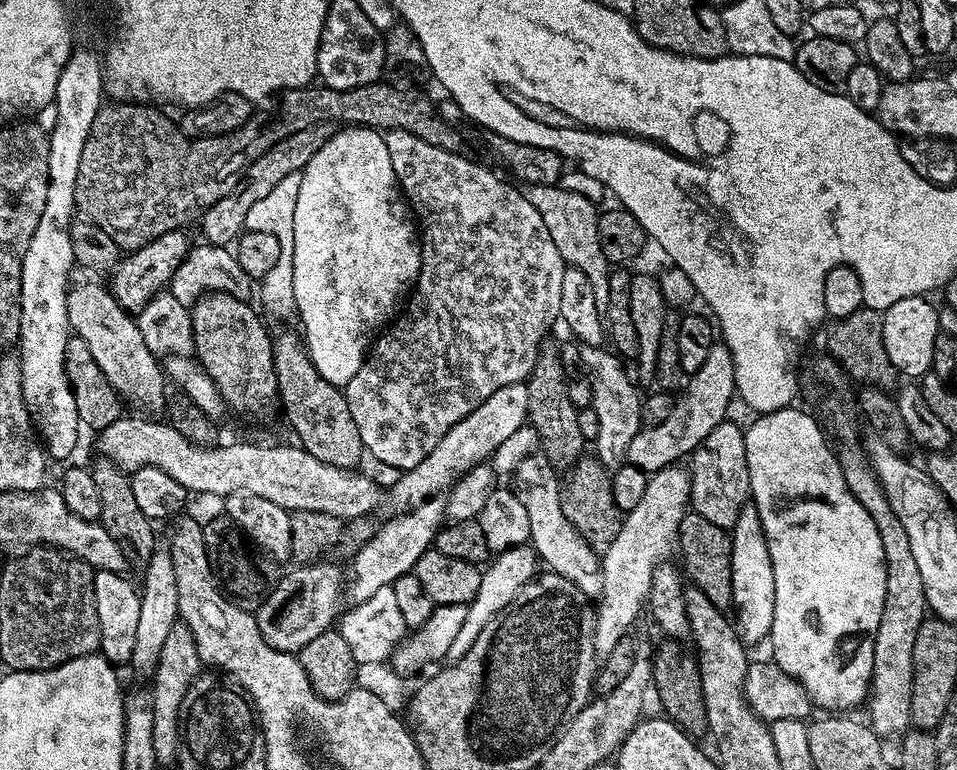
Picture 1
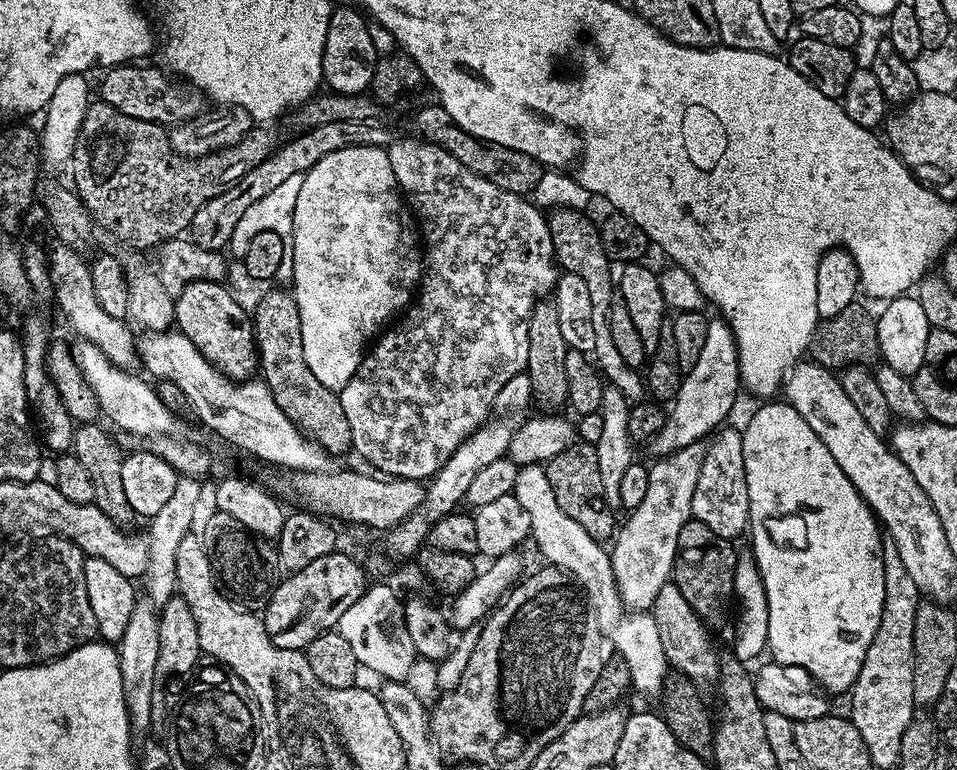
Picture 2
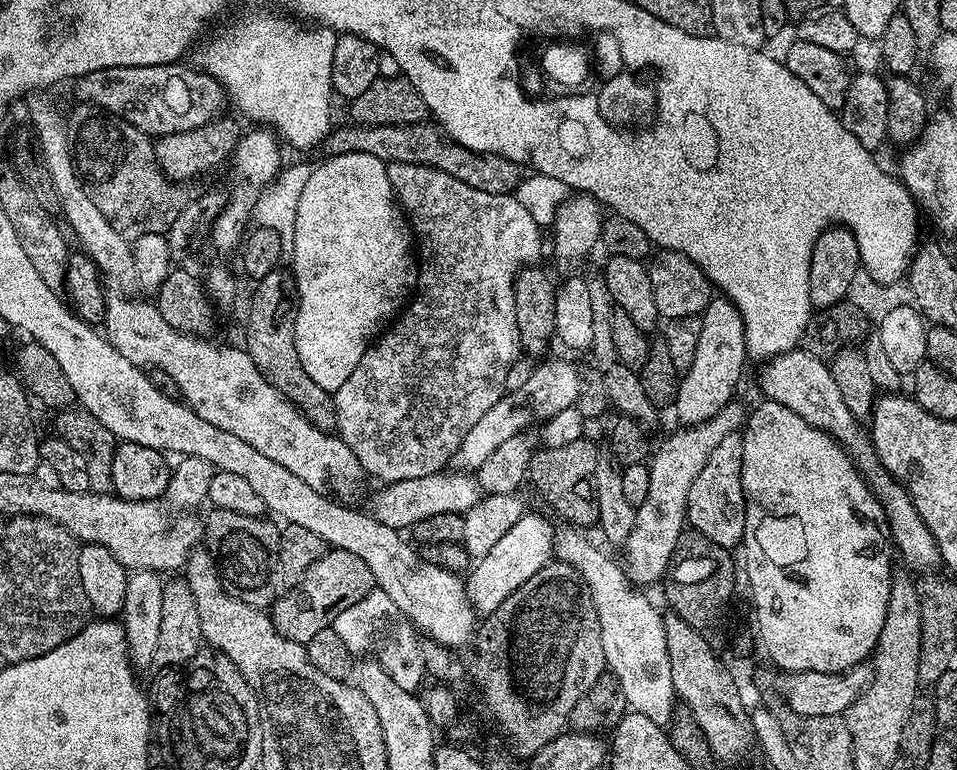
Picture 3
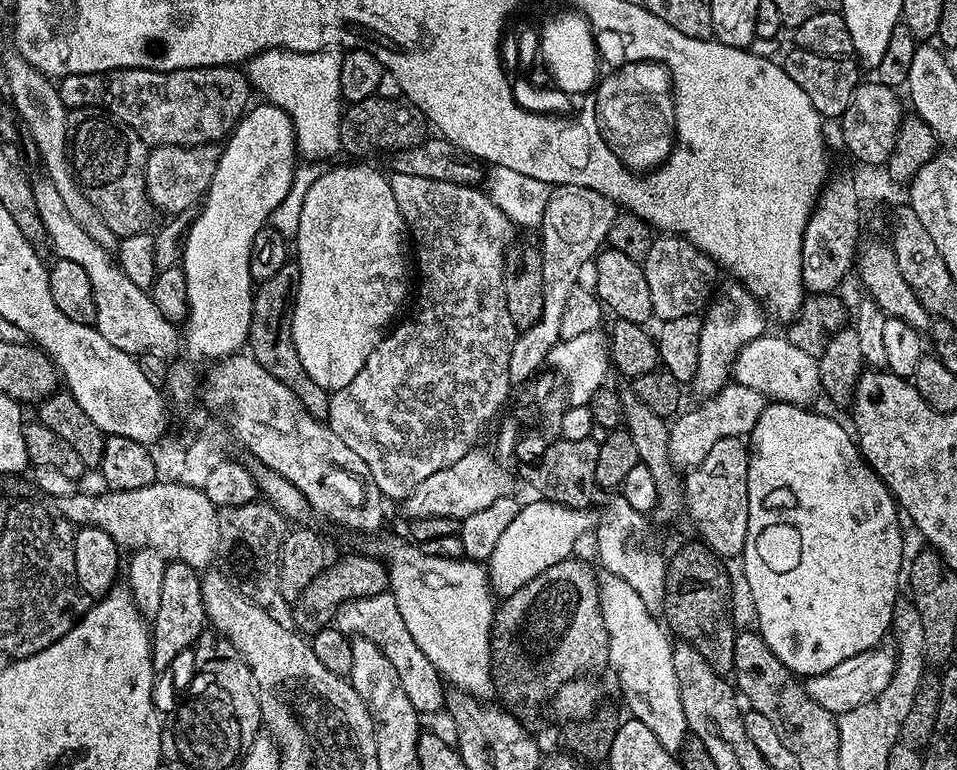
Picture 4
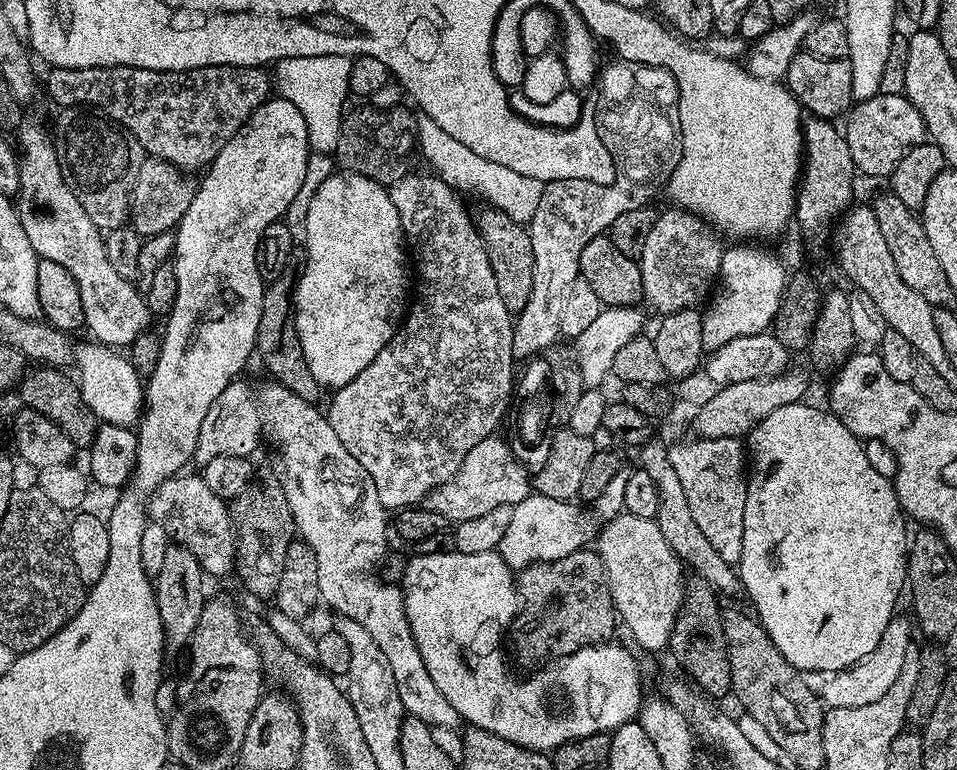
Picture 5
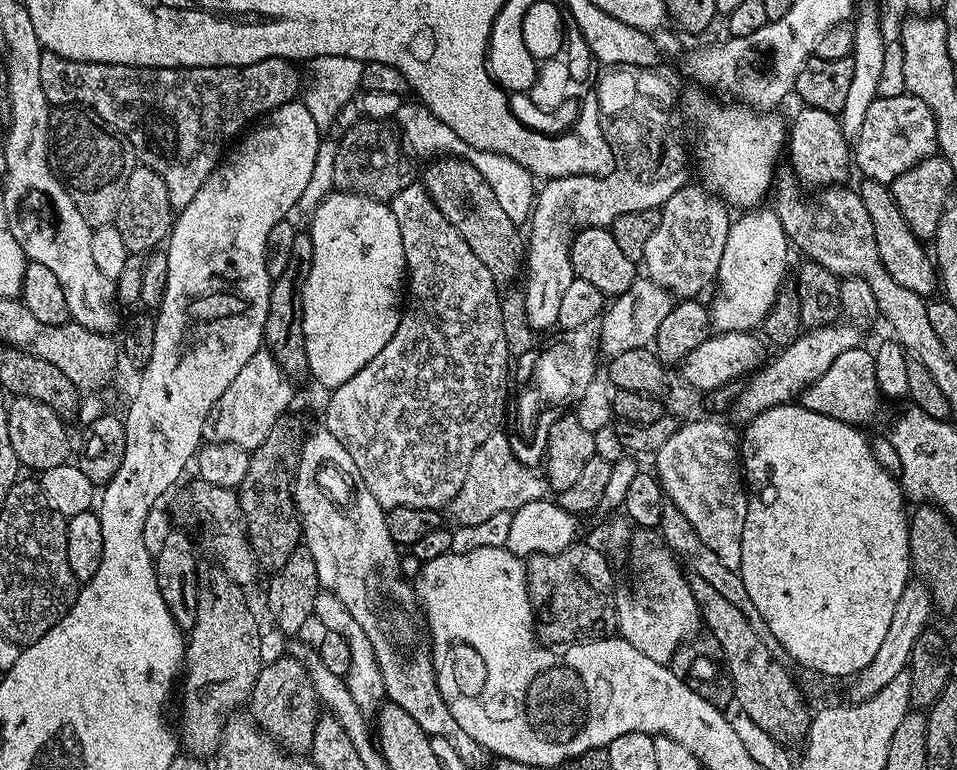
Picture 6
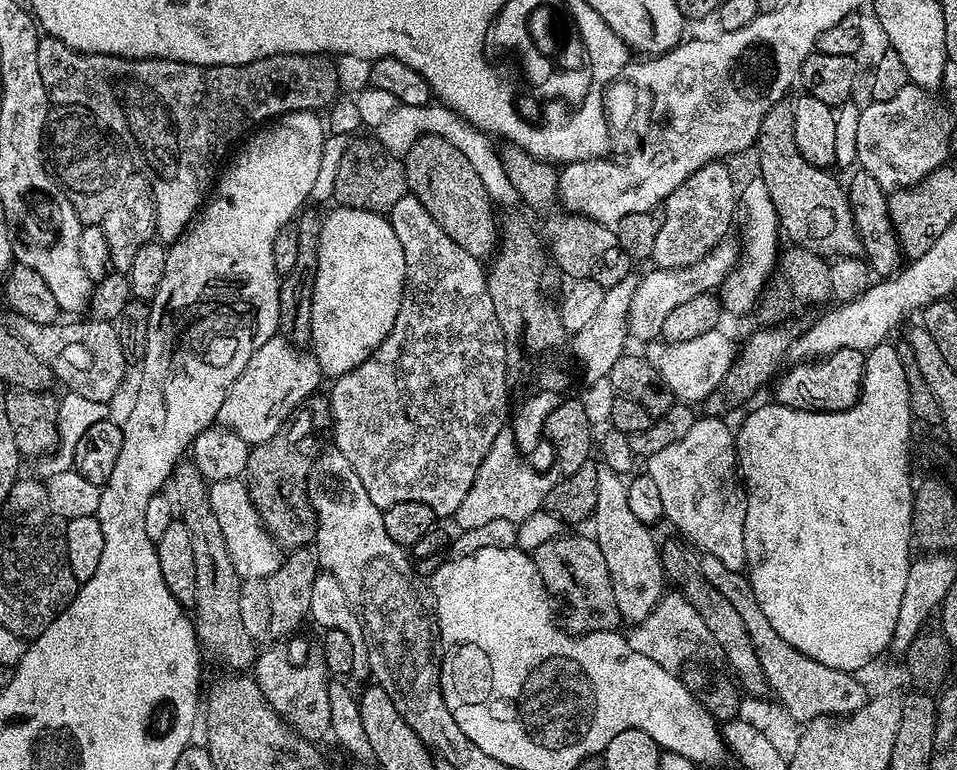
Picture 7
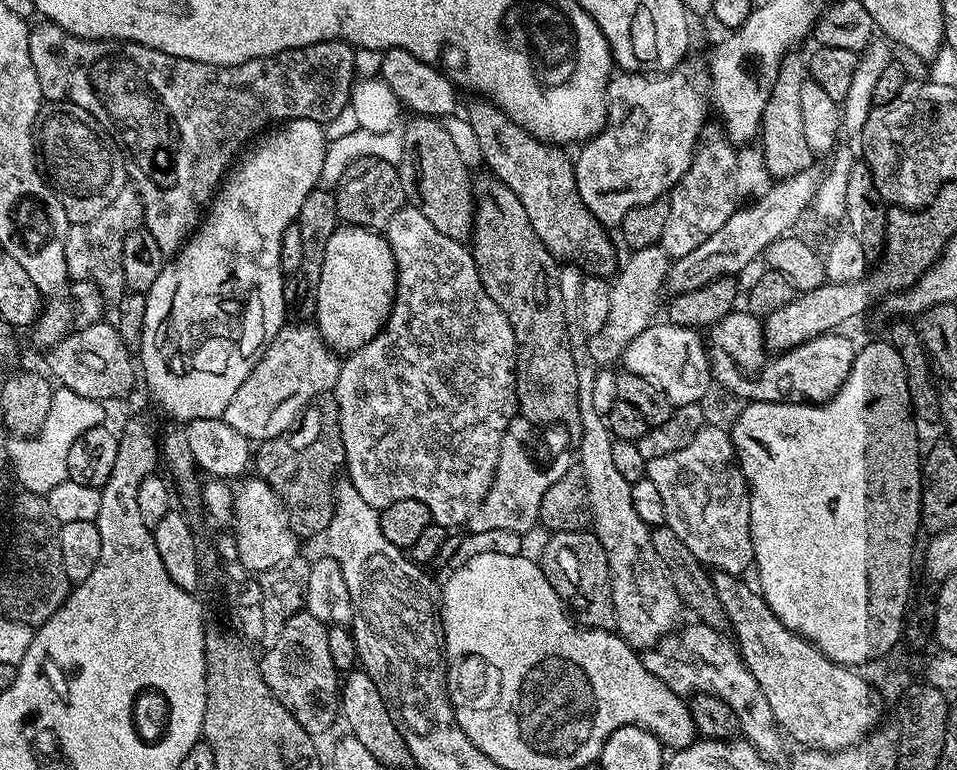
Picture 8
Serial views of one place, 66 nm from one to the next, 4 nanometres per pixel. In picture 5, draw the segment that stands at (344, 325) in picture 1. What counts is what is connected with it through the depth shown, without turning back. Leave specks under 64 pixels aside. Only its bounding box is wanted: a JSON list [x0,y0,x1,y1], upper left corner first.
[294,170,410,390]

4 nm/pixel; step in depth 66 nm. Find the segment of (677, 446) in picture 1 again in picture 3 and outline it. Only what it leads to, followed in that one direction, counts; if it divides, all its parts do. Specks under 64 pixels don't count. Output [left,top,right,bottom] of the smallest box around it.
[674,294,749,426]

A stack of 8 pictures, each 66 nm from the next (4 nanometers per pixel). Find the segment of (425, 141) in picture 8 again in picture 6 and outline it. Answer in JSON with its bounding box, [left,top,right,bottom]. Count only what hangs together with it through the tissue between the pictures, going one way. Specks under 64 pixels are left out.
[422,158,526,286]

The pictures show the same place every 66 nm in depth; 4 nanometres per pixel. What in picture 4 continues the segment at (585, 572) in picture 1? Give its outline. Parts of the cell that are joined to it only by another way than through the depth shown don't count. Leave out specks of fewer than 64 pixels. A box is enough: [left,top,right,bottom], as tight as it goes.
[599,574,689,753]

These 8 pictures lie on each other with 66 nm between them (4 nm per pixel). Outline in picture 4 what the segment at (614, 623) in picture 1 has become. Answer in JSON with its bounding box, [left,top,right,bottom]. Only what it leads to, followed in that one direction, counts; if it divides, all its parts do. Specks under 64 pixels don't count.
[668,382,766,470]

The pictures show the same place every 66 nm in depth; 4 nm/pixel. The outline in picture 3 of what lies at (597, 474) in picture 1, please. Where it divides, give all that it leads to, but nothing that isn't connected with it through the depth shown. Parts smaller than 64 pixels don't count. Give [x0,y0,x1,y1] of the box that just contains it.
[527,439,602,525]

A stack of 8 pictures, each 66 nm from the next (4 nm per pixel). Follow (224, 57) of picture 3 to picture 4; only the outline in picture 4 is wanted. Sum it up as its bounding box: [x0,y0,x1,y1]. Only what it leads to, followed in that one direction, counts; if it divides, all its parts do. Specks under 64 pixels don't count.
[246,48,340,160]

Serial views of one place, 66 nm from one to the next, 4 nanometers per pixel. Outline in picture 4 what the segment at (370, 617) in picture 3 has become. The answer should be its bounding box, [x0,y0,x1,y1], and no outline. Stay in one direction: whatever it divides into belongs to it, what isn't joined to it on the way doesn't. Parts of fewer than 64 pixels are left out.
[334,591,445,714]

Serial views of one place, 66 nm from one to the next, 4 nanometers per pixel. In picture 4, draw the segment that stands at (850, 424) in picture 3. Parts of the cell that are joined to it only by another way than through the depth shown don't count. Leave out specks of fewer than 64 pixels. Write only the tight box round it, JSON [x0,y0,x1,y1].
[731,334,820,406]

